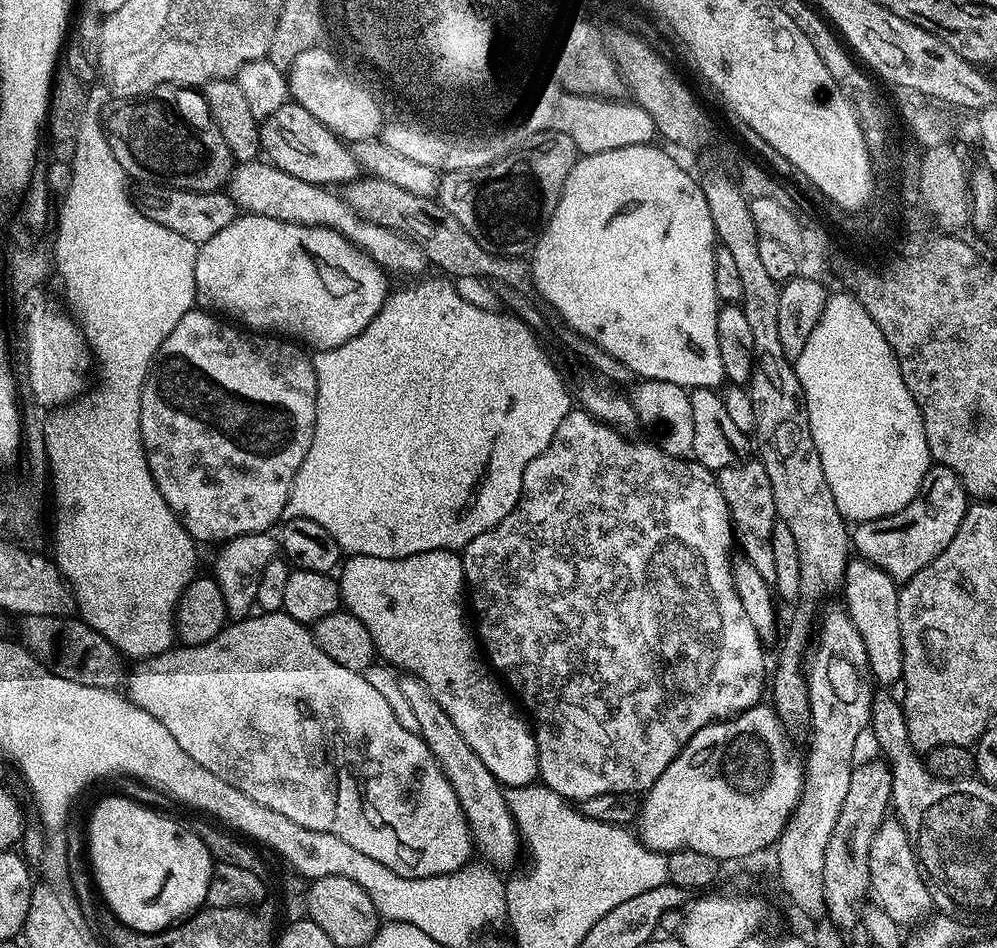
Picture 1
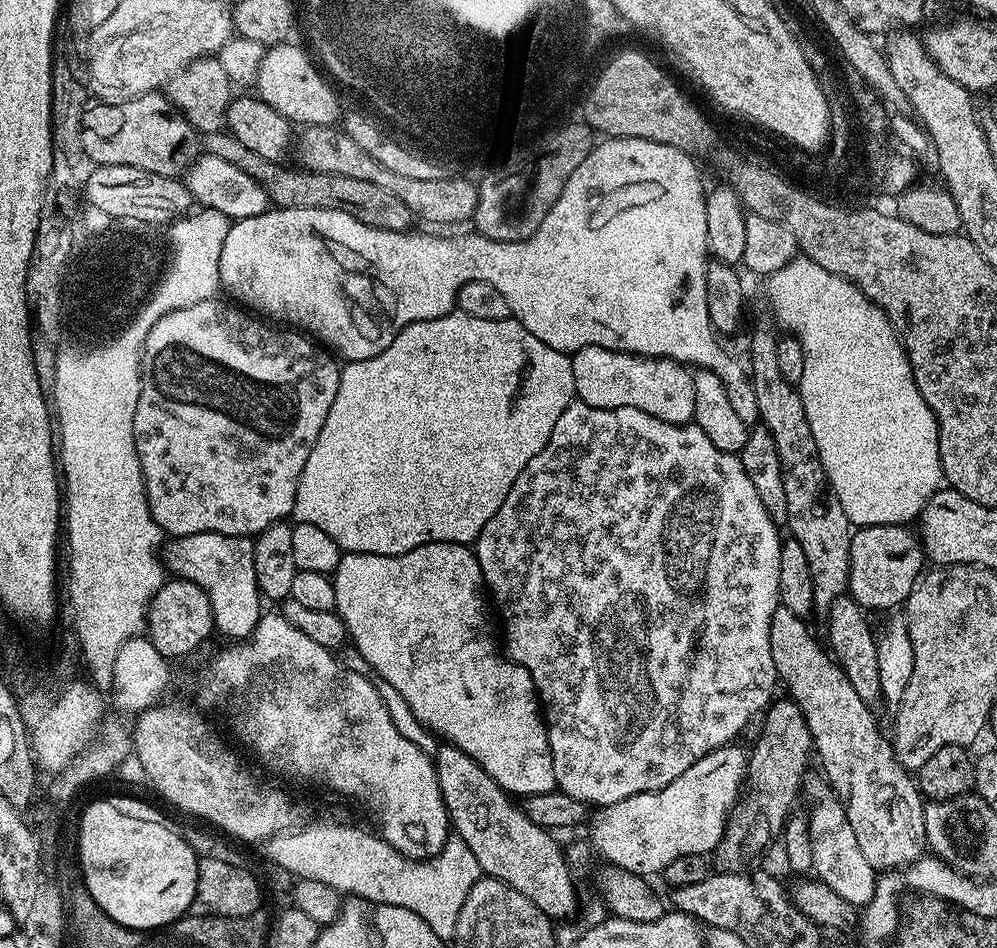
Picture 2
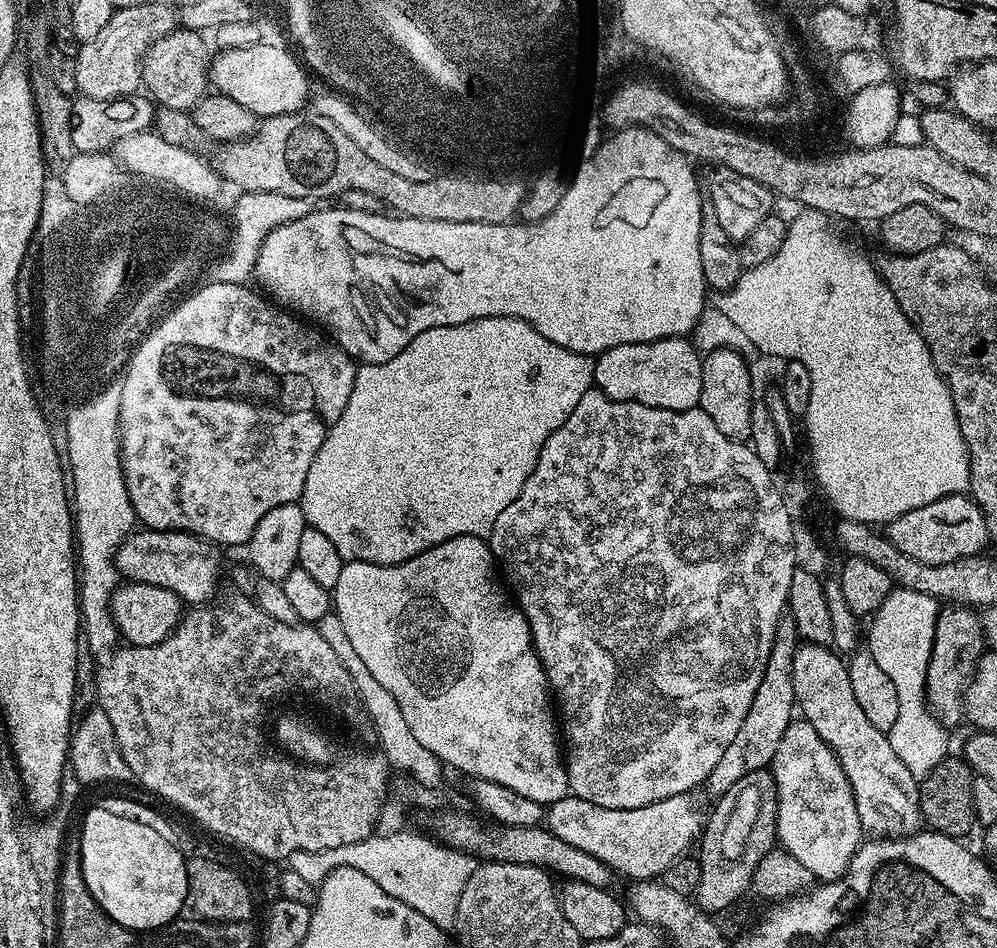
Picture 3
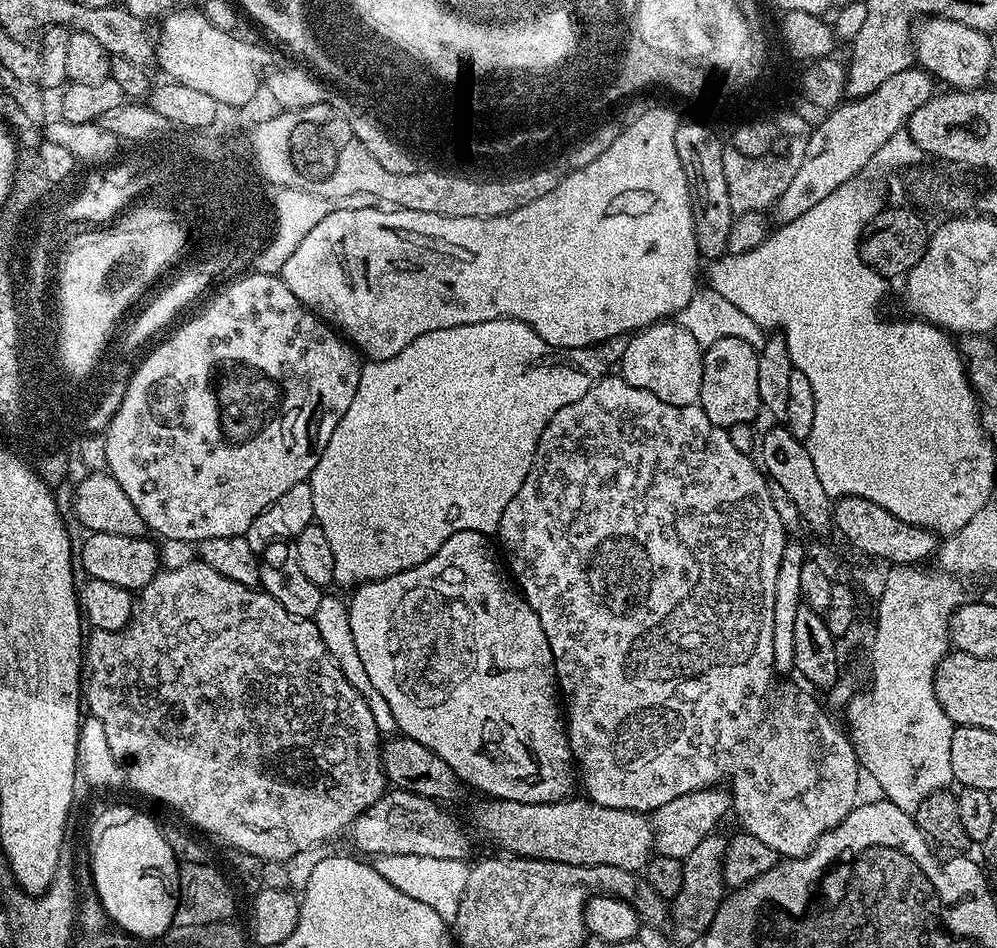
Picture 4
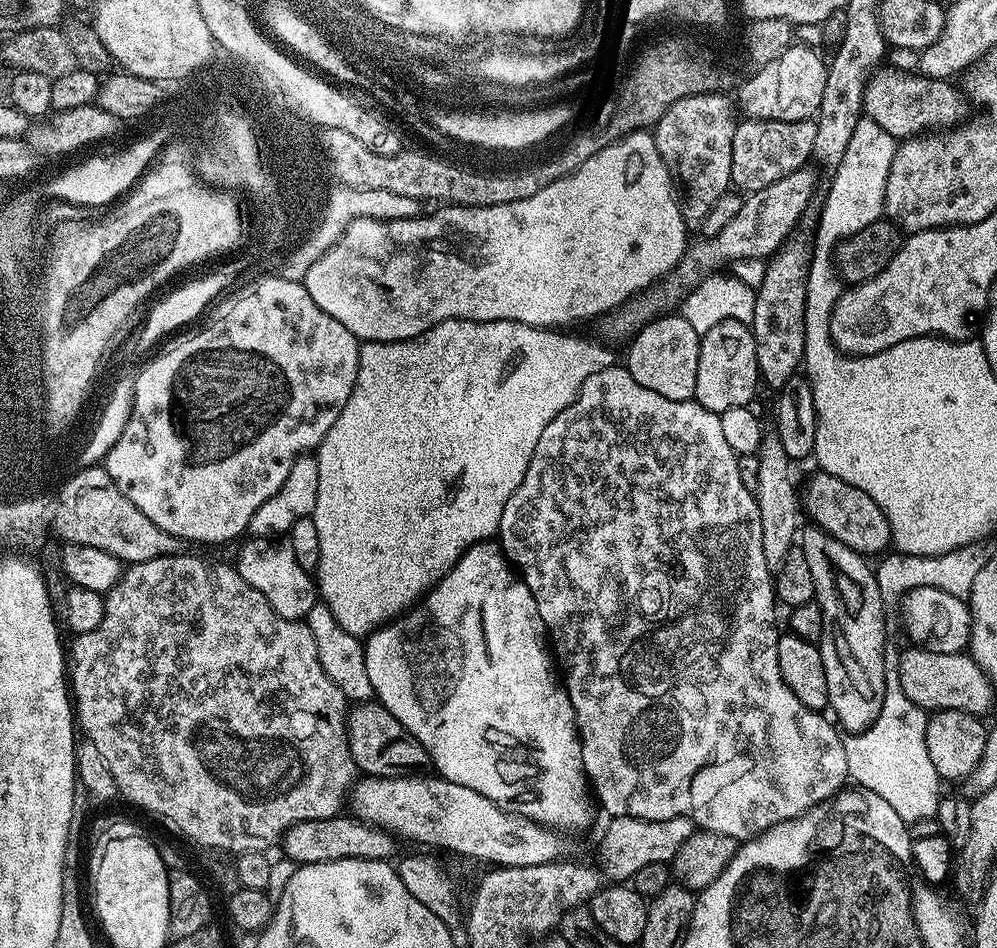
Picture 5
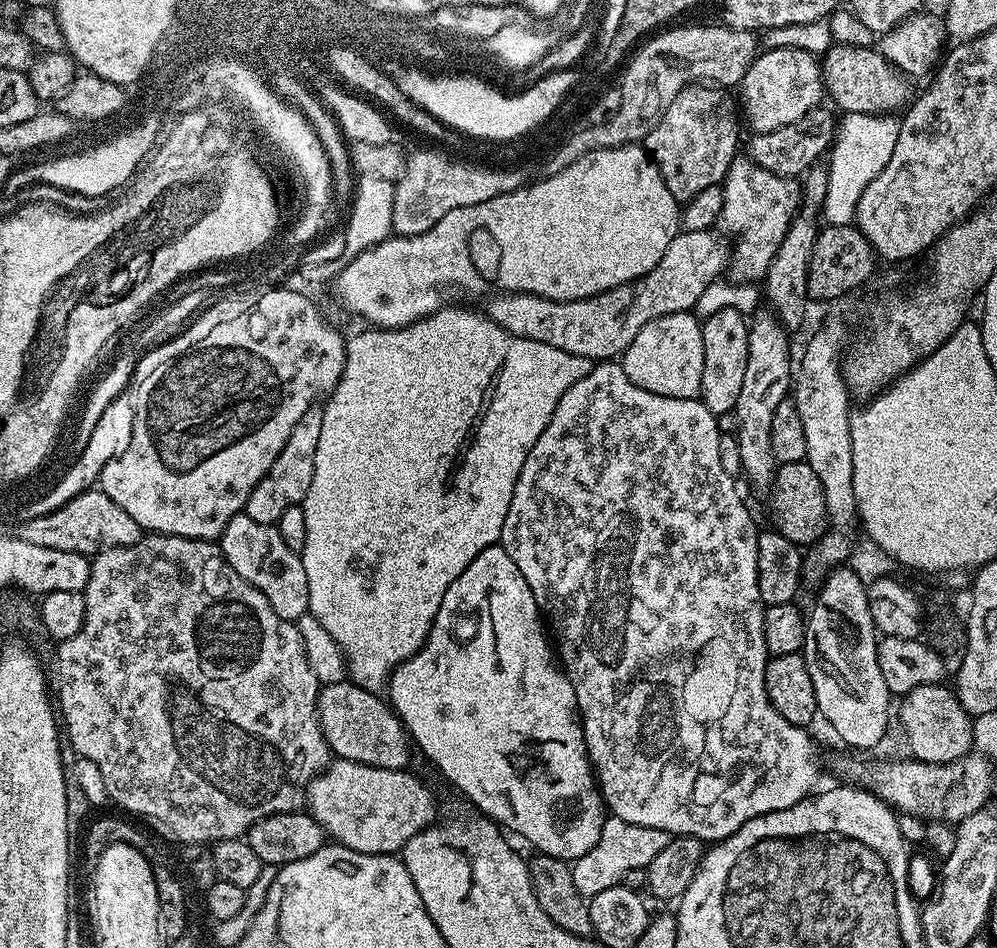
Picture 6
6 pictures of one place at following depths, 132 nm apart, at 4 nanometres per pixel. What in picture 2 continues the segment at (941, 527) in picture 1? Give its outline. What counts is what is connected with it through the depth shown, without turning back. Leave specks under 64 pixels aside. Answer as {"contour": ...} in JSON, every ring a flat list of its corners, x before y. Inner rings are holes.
{"contour":[[879,524,869,528,856,528,850,542,848,592,865,610,896,608,899,604,901,607,921,579,925,571,924,564,926,565,924,545,911,527,903,524]]}

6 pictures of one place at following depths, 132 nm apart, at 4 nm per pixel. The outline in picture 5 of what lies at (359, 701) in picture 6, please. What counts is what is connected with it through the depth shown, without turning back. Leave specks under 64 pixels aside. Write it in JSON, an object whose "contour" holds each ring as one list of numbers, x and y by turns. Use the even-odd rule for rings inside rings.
{"contour":[[360,702,348,713,348,741,357,769,364,776,382,778,420,777,429,771,426,746,414,738,379,702]]}

